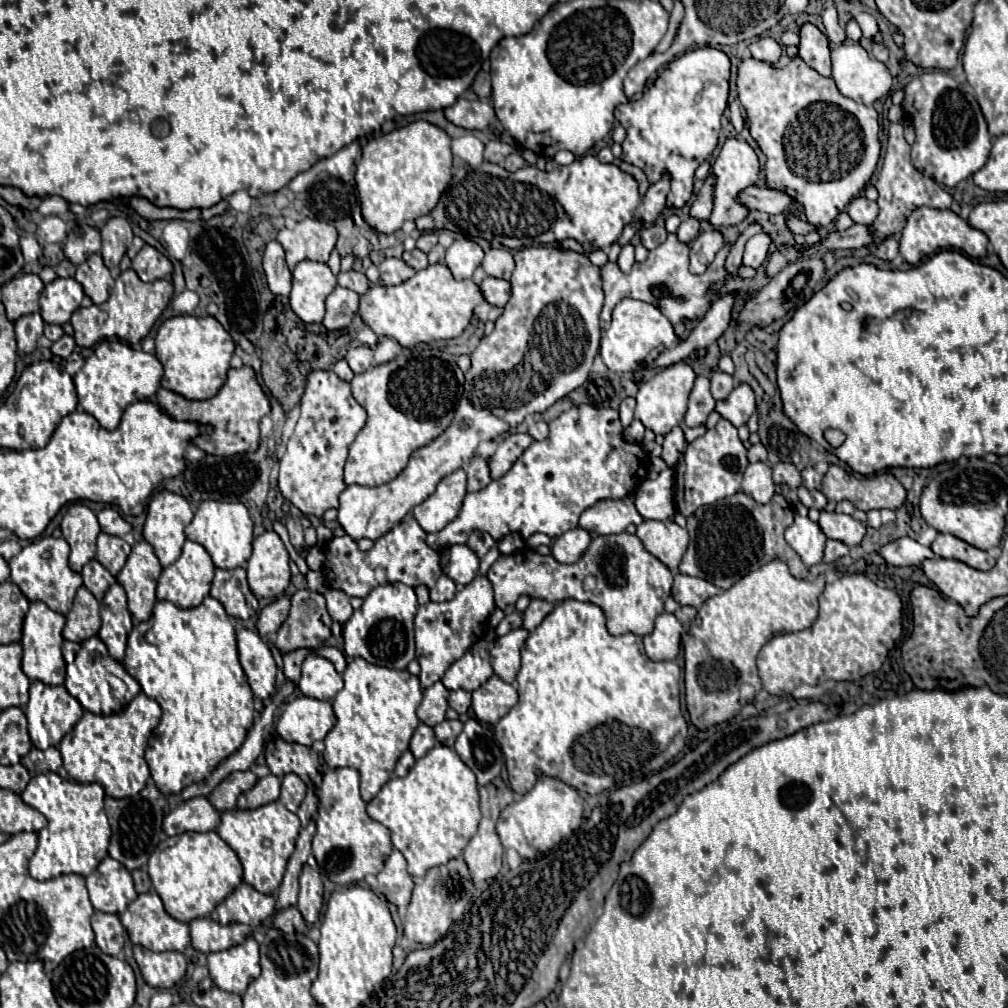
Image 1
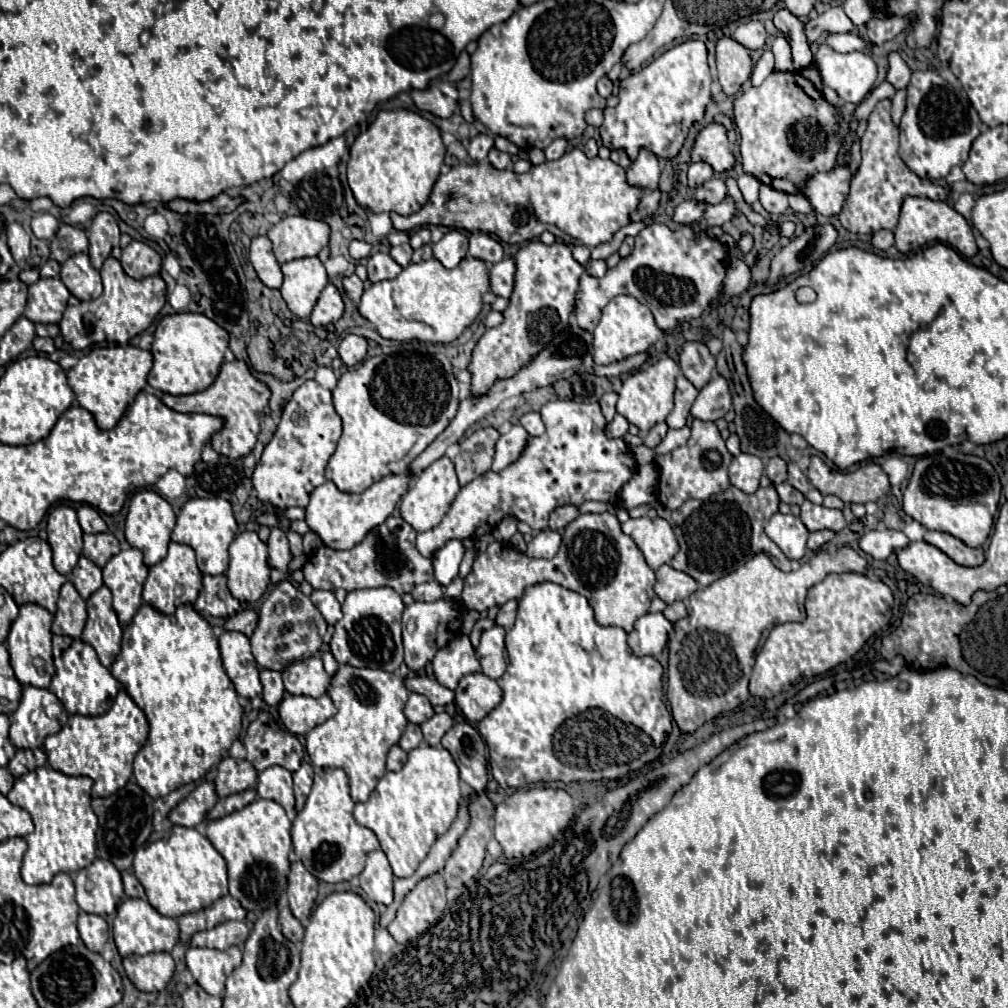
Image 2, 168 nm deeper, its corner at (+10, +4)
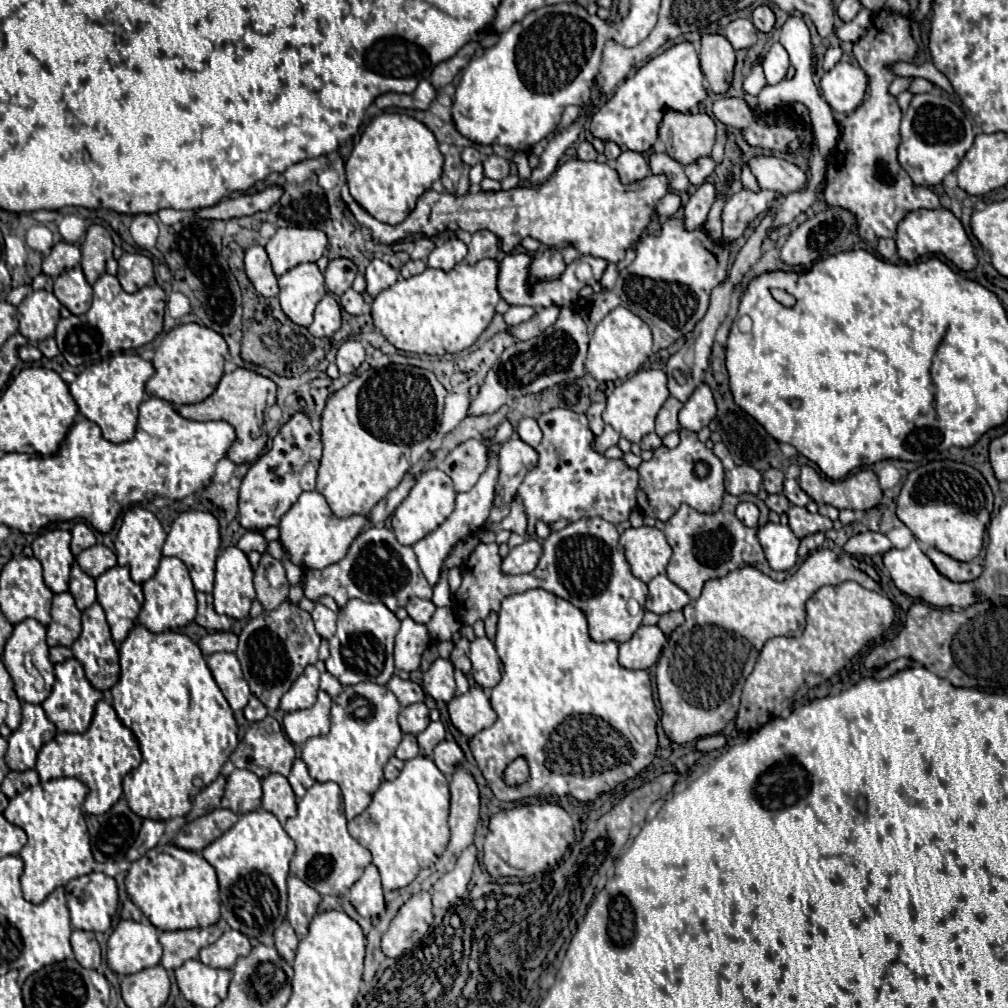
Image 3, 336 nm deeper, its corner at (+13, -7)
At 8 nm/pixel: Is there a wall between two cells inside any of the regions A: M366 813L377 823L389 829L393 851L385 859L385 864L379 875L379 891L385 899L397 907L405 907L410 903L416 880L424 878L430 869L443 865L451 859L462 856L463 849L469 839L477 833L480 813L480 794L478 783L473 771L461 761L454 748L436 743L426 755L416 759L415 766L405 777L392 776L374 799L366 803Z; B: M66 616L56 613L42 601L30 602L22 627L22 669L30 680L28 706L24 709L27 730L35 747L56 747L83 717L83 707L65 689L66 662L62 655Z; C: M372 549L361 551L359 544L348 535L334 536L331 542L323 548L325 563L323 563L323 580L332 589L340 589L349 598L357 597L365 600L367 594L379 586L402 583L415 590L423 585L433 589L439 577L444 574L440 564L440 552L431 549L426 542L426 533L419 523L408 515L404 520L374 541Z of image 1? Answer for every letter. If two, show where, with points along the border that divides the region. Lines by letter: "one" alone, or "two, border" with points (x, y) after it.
A: two, border (393, 848), (400, 852), (406, 861), (407, 872), (416, 879)
B: two, border (30, 682), (32, 680), (40, 680), (46, 684), (63, 685)
C: one

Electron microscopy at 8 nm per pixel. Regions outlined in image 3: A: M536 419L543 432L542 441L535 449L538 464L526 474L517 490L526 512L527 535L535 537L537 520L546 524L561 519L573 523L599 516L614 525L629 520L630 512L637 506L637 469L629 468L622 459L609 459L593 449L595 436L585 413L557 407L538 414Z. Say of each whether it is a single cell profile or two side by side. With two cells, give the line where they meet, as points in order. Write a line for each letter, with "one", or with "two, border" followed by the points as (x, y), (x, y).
A: one

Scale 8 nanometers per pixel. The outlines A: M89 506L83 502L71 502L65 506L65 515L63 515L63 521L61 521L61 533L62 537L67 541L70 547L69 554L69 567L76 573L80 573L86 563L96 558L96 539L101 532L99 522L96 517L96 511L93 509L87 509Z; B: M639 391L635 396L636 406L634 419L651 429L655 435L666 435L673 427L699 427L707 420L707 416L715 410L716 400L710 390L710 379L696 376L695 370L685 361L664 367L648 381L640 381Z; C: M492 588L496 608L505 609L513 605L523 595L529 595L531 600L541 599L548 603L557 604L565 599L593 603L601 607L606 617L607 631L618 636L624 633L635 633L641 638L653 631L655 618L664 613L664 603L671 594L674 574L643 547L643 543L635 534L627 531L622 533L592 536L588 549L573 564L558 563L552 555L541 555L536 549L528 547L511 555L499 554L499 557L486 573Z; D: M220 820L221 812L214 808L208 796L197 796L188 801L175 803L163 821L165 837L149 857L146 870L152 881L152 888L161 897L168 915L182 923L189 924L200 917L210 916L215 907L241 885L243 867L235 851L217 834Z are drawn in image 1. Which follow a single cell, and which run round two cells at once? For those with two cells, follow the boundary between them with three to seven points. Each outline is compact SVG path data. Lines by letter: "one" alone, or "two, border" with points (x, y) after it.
A: one
B: two, border (696, 376), (688, 395), (683, 424)
C: one
D: two, border (216, 830), (187, 830), (165, 836)

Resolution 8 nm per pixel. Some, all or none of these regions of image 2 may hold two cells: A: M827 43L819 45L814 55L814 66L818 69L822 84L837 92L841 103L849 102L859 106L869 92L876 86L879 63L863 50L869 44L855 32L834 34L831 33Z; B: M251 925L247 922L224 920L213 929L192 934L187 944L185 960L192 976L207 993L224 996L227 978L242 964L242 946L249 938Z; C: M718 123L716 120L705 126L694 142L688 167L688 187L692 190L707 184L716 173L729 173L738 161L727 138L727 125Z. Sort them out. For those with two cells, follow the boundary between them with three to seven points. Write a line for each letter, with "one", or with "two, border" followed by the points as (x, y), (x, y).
A: two, border (826, 44), (839, 52), (862, 50)
B: two, border (187, 946), (218, 949), (224, 949), (233, 944), (241, 946)
C: two, border (692, 162), (703, 160), (715, 173)

